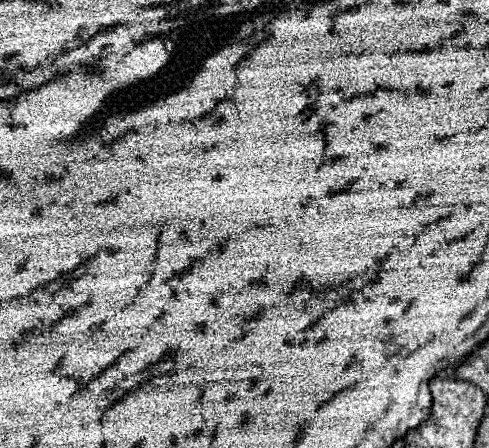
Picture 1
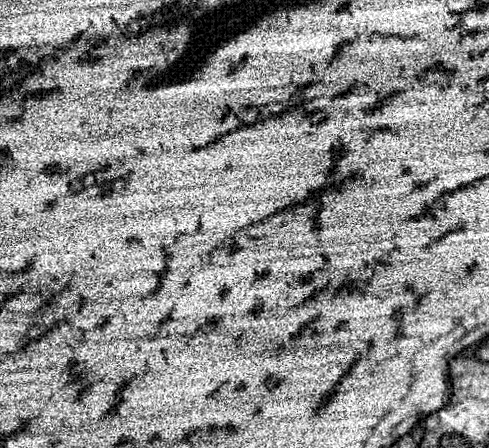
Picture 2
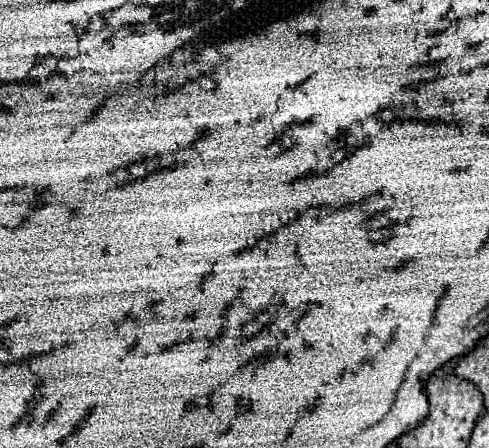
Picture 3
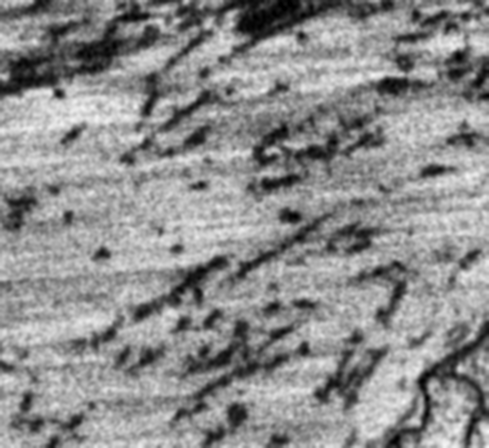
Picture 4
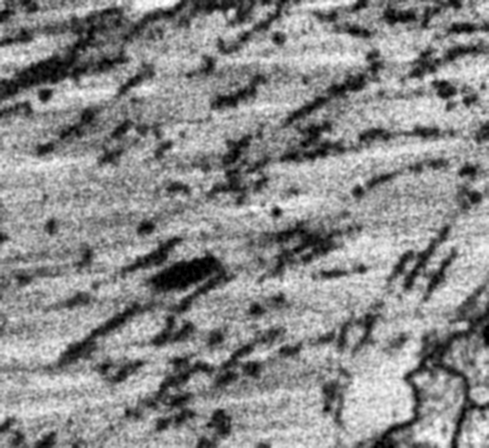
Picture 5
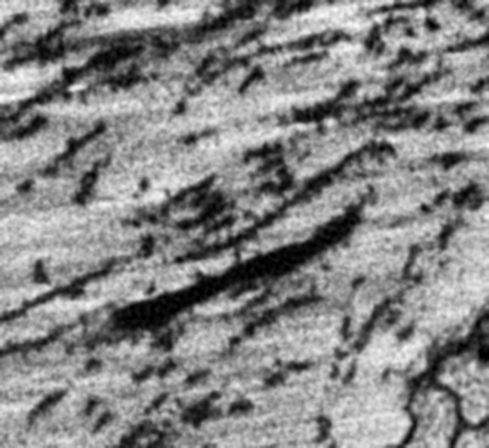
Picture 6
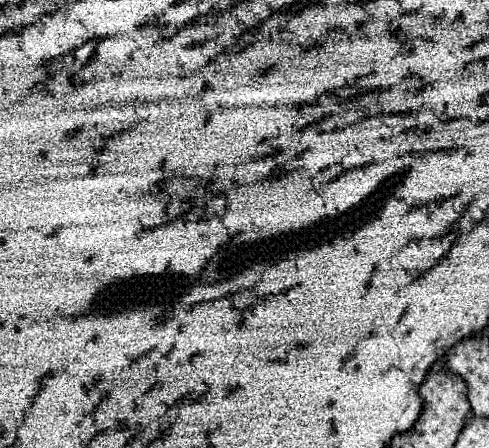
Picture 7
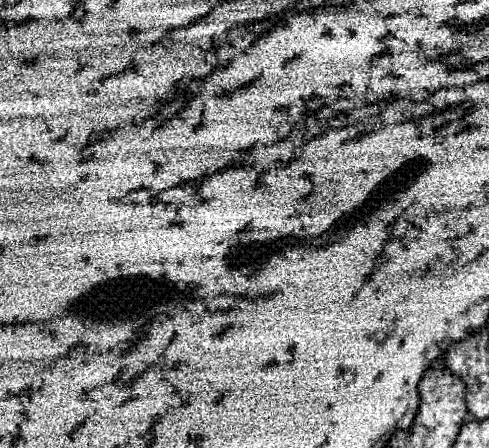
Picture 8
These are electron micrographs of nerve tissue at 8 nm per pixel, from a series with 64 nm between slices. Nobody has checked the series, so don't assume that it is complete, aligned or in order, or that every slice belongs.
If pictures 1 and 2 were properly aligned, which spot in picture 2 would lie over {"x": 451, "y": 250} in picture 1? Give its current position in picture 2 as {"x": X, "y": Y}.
{"x": 470, "y": 232}

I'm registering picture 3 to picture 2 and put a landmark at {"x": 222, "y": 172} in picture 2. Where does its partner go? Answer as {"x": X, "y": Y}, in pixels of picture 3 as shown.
{"x": 204, "y": 186}

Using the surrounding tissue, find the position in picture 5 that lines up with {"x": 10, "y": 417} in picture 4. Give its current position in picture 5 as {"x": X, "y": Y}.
{"x": 3, "y": 423}

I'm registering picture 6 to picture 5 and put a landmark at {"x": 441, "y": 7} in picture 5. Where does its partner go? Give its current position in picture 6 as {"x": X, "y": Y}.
{"x": 425, "y": 27}

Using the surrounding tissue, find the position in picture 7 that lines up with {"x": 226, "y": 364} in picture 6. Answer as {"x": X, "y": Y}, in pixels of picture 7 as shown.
{"x": 242, "y": 339}

